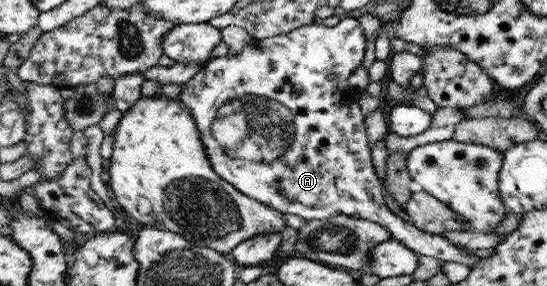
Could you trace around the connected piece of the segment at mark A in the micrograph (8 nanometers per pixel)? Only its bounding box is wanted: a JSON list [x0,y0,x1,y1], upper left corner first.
[178,16,478,268]

